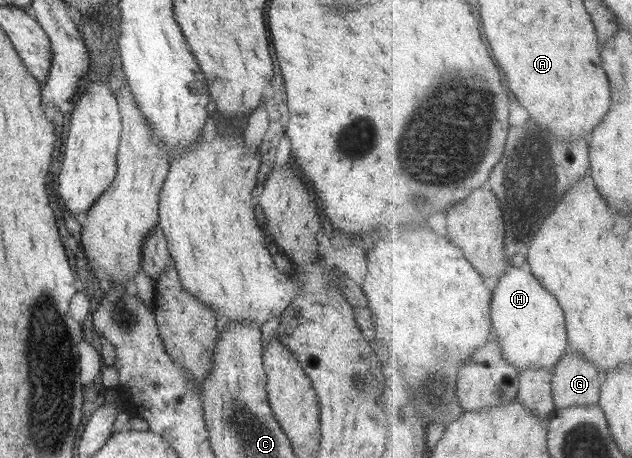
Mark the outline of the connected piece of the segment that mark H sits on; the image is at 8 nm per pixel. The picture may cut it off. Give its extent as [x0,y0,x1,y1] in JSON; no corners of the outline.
[493,265,571,371]

